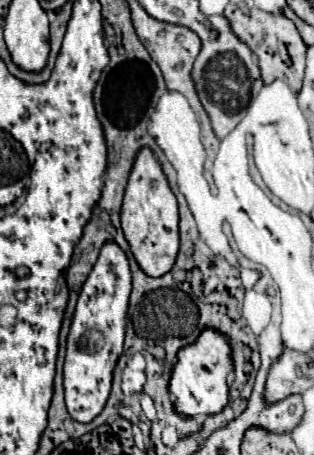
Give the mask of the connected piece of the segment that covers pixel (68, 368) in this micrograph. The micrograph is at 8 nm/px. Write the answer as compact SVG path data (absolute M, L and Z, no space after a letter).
M106 242L92 268L90 278L84 282L82 296L78 296L72 330L68 336L68 350L63 367L64 398L67 411L76 422L92 422L104 408L112 370L122 354L126 310L130 296L130 266L128 258L116 242Z

